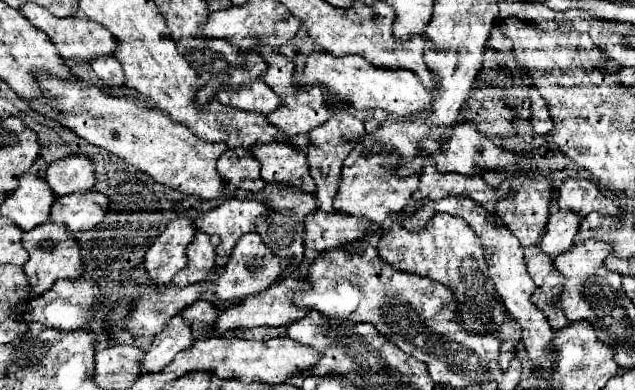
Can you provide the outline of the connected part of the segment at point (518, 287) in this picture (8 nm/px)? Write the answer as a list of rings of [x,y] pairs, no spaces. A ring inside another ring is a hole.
[[[447,197],[442,198],[438,202],[424,202],[424,208],[420,208],[418,212],[414,212],[412,216],[408,216],[408,230],[422,230],[426,226],[426,222],[438,213],[449,213],[452,216],[464,218],[470,228],[480,236],[484,254],[488,258],[490,264],[489,276],[504,302],[504,306],[508,308],[510,314],[514,314],[514,318],[518,320],[518,324],[522,326],[522,342],[526,346],[526,356],[530,360],[532,370],[550,370],[550,366],[554,366],[554,358],[550,358],[550,350],[554,350],[552,338],[554,332],[544,316],[542,310],[538,310],[538,306],[532,302],[532,292],[534,292],[534,282],[530,278],[530,274],[526,272],[526,264],[524,264],[524,256],[522,256],[522,246],[518,242],[518,238],[514,234],[510,234],[510,230],[506,230],[506,226],[494,226],[494,222],[490,222],[490,218],[486,216],[486,210],[476,204],[471,198],[465,197]]]

